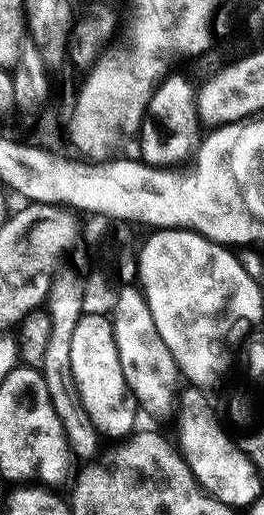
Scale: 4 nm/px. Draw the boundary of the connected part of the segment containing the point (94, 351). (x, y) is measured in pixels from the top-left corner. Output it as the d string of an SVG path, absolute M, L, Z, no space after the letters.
M89 311L82 314L74 328L73 343L70 344L70 364L79 402L85 407L96 434L115 437L111 439L126 438L136 428L137 402L121 371L110 316L102 317L99 313Z

